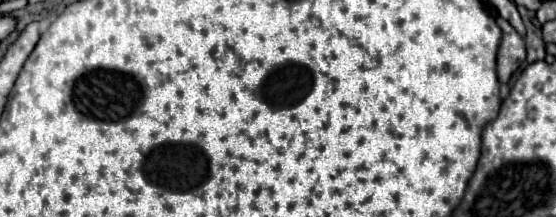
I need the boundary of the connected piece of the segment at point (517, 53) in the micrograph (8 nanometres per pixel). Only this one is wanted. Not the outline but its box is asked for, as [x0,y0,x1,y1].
[496,17,526,83]

